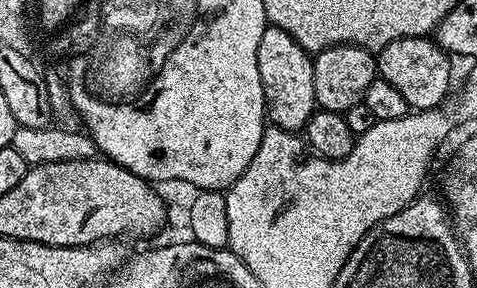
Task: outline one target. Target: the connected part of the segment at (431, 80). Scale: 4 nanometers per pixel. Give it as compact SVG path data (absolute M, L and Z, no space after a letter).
M432 36L395 39L380 49L376 58L379 76L403 94L410 110L438 108L450 96L449 80L453 77L454 62Z

